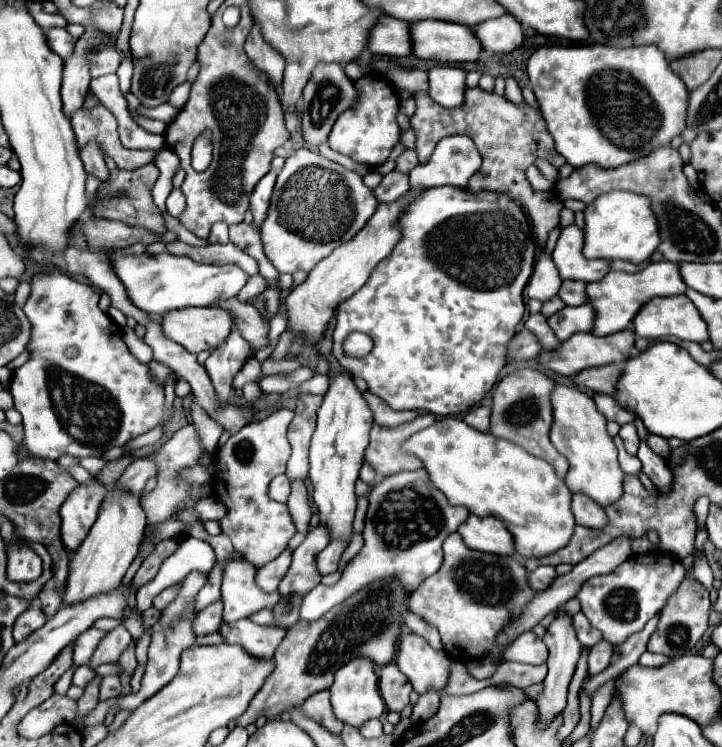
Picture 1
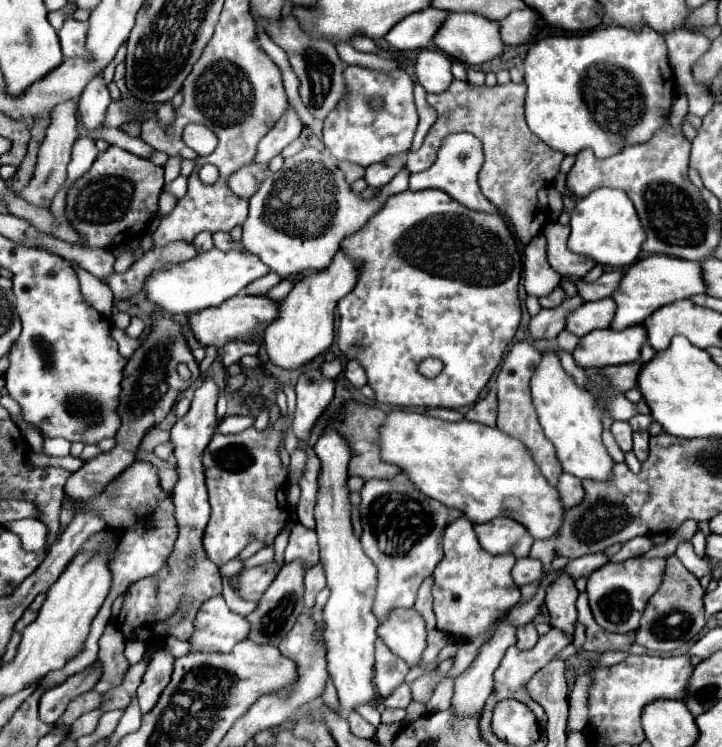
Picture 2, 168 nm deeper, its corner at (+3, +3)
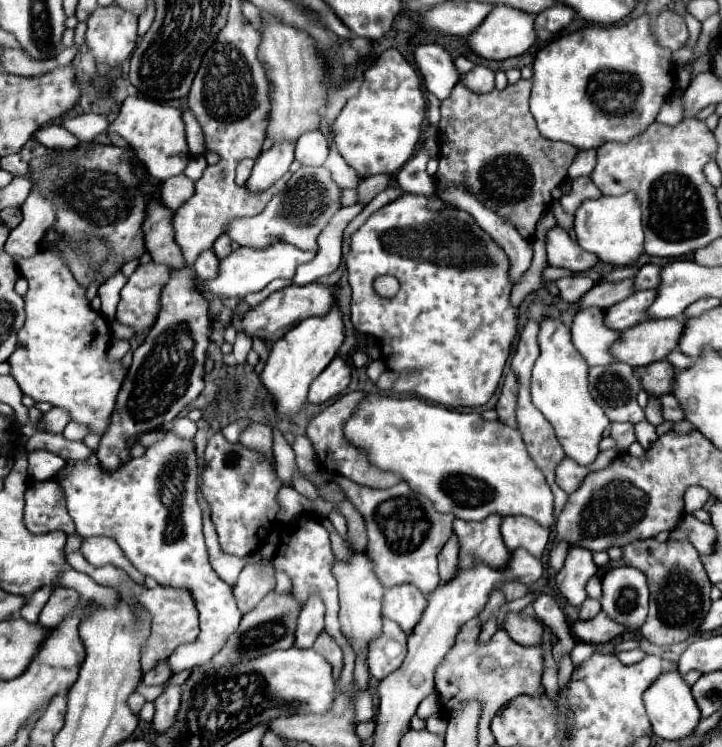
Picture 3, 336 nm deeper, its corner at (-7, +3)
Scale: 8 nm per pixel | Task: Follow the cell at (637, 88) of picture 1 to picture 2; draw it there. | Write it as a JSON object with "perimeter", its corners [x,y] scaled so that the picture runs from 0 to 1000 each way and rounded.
{"perimeter":[[[842,36],[842,39],[823,39],[817,44],[795,47],[795,50],[784,50],[784,47],[756,50],[756,52],[751,52],[742,60],[734,63],[734,68],[729,74],[729,82],[726,82],[726,95],[729,95],[726,108],[729,108],[729,116],[731,116],[729,141],[726,141],[731,170],[756,194],[762,194],[770,202],[778,202],[781,207],[798,207],[806,199],[820,199],[825,210],[845,210],[845,207],[856,205],[867,191],[892,191],[892,189],[898,189],[909,173],[914,173],[917,167],[925,165],[925,151],[928,151],[931,133],[934,133],[934,100],[931,100],[931,92],[928,92],[928,84],[925,84],[925,68],[922,68],[920,50],[909,41],[903,41],[903,36],[886,36],[881,41],[875,41],[870,36]]]}

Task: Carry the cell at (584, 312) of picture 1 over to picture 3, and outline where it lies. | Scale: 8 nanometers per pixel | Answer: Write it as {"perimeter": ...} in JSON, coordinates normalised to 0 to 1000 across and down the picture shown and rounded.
{"perimeter":[[[906,387],[881,390],[878,395],[867,398],[861,406],[842,411],[842,416],[837,419],[839,438],[850,440],[850,443],[864,443],[864,440],[892,430],[895,422],[889,422],[889,416],[895,416],[895,411],[900,408],[900,400],[906,400]]]}

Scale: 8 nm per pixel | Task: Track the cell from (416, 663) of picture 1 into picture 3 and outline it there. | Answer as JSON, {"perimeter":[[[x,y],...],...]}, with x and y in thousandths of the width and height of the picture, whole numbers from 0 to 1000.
{"perimeter":[[[568,783],[543,786],[535,791],[535,805],[529,813],[529,823],[535,829],[548,831],[562,850],[568,850],[576,839],[576,834],[584,829],[584,821],[590,815],[590,799]]]}

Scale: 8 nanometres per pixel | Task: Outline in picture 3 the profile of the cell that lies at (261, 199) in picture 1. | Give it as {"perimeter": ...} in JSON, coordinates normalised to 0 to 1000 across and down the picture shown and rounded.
{"perimeter":[[[338,213],[338,216],[330,221],[330,226],[327,226],[327,245],[330,245],[330,248],[341,248],[343,237],[346,237],[346,232],[349,232],[349,224],[352,224],[352,216],[349,216],[349,213]]]}

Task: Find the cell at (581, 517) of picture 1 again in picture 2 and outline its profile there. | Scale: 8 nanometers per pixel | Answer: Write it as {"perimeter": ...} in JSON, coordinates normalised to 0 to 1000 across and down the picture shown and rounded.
{"perimeter":[[[778,633],[776,641],[773,641],[773,663],[776,663],[776,671],[778,676],[787,681],[787,679],[795,679],[806,671],[809,665],[809,655],[806,655],[806,644],[798,641],[795,636],[787,636],[787,633]]]}

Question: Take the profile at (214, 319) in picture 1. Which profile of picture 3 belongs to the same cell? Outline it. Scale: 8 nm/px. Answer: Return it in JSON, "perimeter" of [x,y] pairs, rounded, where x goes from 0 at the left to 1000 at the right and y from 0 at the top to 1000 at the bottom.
{"perimeter":[[[443,379],[429,382],[402,382],[388,390],[380,390],[374,398],[368,398],[360,408],[343,414],[338,422],[324,422],[321,435],[330,446],[338,446],[343,451],[357,451],[363,456],[382,456],[391,451],[399,440],[410,438],[418,427],[432,422],[449,422],[460,408],[460,387]]]}

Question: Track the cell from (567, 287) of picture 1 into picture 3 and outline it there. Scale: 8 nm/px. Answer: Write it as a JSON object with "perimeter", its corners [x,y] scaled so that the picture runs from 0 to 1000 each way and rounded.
{"perimeter":[[[892,355],[884,360],[884,365],[878,368],[878,390],[889,390],[889,387],[906,387],[911,382],[911,355]]]}

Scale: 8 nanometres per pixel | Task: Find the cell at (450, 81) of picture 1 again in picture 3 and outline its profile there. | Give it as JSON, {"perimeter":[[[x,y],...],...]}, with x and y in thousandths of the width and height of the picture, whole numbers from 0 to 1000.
{"perimeter":[[[596,58],[596,60],[579,60],[573,66],[573,76],[587,103],[590,119],[601,124],[607,133],[618,133],[637,106],[637,98],[623,71],[615,63]]]}

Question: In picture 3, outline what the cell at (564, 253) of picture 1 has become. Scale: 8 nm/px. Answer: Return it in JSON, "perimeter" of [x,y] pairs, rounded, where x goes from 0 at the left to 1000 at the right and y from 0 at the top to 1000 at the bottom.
{"perimeter":[[[773,301],[759,309],[756,320],[759,320],[759,325],[756,325],[759,355],[765,355],[765,357],[781,357],[789,363],[809,365],[828,352],[825,341],[806,336],[806,331],[801,331],[798,323],[789,320],[787,309],[781,309]]]}

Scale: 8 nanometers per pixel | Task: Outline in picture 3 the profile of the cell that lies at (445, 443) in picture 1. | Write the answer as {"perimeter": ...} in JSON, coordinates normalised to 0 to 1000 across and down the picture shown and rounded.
{"perimeter":[[[510,529],[476,569],[479,585],[510,606],[521,625],[557,636],[573,657],[590,663],[612,687],[629,687],[637,695],[668,697],[676,689],[726,689],[742,695],[751,705],[762,708],[767,700],[765,657],[737,617],[723,582],[693,564],[673,564],[662,553],[634,553],[607,542],[596,542],[579,531],[551,534]]]}

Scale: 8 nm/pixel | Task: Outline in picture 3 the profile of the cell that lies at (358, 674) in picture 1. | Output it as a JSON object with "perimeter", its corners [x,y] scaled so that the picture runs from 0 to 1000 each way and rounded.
{"perimeter":[[[479,719],[479,732],[485,738],[485,746],[465,748],[460,767],[468,778],[468,802],[471,802],[471,845],[482,855],[490,877],[507,877],[512,861],[529,850],[529,805],[532,805],[532,786],[518,764],[518,751],[510,746],[510,740],[501,735],[493,735]]]}

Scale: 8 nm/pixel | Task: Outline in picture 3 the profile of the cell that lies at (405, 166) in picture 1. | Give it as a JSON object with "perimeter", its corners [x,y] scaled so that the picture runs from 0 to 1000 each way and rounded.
{"perimeter":[[[515,234],[510,240],[501,240],[499,248],[496,248],[496,261],[499,261],[499,272],[501,274],[510,274],[526,256],[532,256],[535,250],[540,250],[540,242],[543,237],[540,234]]]}

